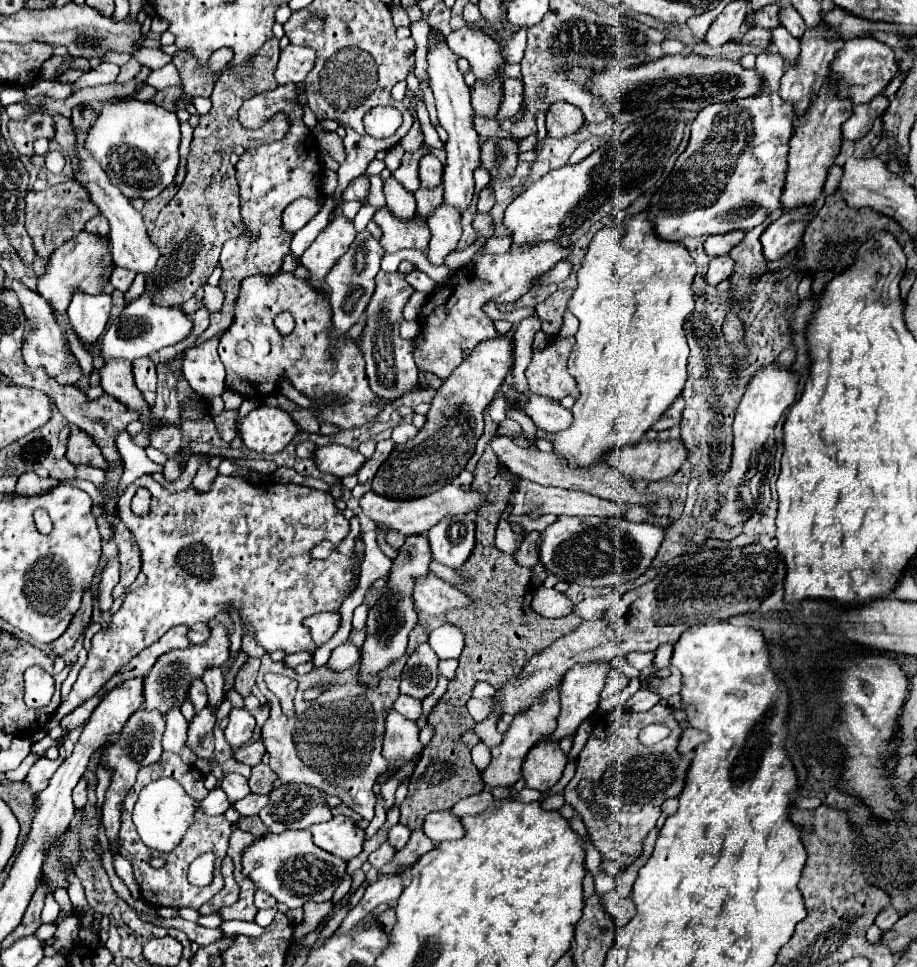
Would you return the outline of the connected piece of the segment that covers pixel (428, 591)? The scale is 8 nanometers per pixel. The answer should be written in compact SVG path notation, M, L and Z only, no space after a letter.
M434 573L428 577L418 577L414 587L414 601L418 611L424 611L432 617L446 615L450 609L472 607L472 599L466 593L458 593L456 587L438 579Z

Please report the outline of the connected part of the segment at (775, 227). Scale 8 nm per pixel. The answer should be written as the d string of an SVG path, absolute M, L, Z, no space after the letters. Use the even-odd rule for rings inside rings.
M802 207L792 213L784 211L776 221L772 221L760 237L762 247L764 247L764 257L768 261L776 261L784 257L790 249L794 249L804 233L806 219L810 215L812 215L812 209Z

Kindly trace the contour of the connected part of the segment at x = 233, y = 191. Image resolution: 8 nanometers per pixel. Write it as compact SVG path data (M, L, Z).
M272 37L258 51L252 75L246 73L226 73L212 91L212 109L200 117L200 125L194 129L194 139L186 159L186 177L174 199L160 211L150 241L158 245L160 259L154 269L152 283L156 289L158 305L182 305L188 301L198 287L202 287L212 269L218 265L220 249L224 241L242 233L240 207L238 207L238 183L234 177L234 167L230 165L230 155L236 146L253 149L282 139L290 129L290 119L286 113L274 115L262 129L248 131L238 123L236 111L246 99L262 91L274 89L278 83L274 79L280 47L278 39Z

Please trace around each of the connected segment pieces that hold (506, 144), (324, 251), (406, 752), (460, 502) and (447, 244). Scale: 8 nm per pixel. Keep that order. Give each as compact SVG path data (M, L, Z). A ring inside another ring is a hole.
M486 137L480 143L480 167L490 173L492 181L510 181L518 165L518 141L510 137Z
M336 213L324 231L314 239L314 243L304 251L300 263L310 269L308 281L322 289L324 277L332 269L332 265L348 251L348 245L354 241L356 231L350 219L342 213Z
M388 709L386 713L386 733L384 733L384 751L382 755L388 759L388 769L402 767L406 761L414 759L422 751L418 743L418 727L408 721L404 715L396 713L396 709Z
M446 485L442 491L424 495L424 497L416 497L410 501L396 501L396 499L388 499L388 497L380 497L378 493L366 491L358 503L362 507L362 511L376 521L376 525L382 525L384 529L396 529L402 535L414 535L414 533L426 533L430 527L434 527L442 517L446 515L466 515L470 511L478 511L482 505L486 505L488 497L486 493L480 493L476 489L462 489L458 485Z
M444 203L426 219L432 231L432 239L428 243L428 261L432 265L444 265L444 259L456 251L456 243L462 235L460 213L456 209L446 207Z

